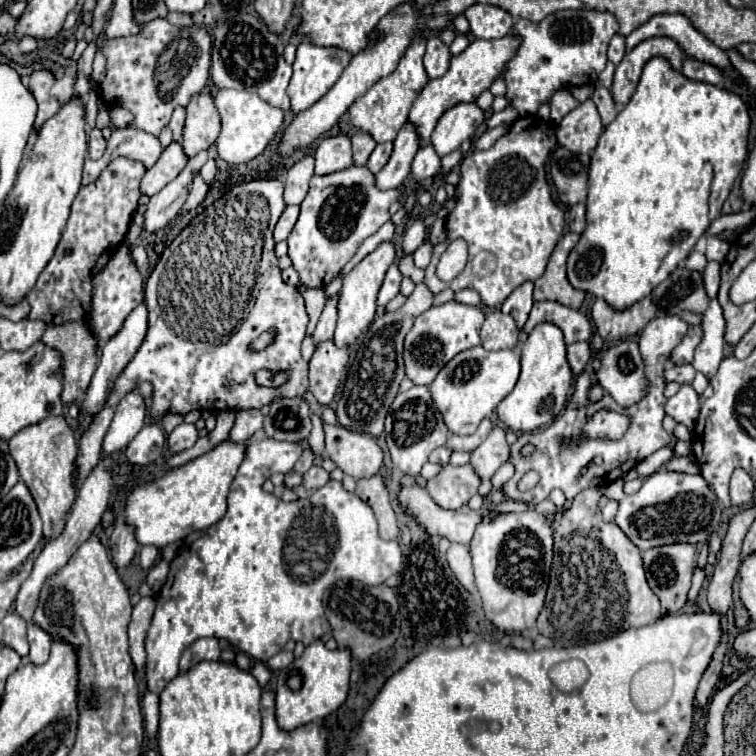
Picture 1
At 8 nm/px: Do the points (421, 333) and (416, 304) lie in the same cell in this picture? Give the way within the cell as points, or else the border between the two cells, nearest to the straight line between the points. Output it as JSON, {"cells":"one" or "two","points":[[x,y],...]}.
{"cells":"two","points":[[406,377],[405,368],[403,367],[405,337],[412,329],[414,320],[433,305]]}

